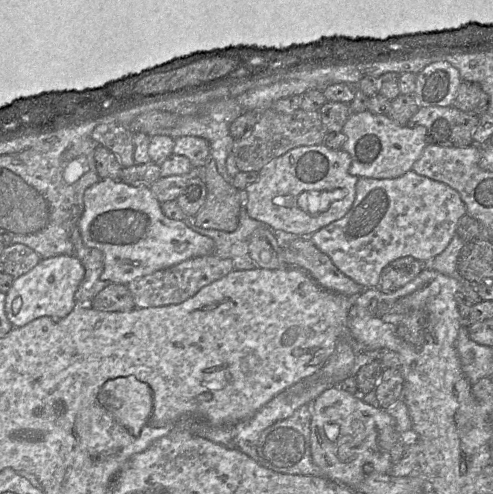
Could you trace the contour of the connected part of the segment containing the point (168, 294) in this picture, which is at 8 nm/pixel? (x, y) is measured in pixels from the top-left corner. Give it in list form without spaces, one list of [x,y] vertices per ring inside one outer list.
[[[214,254],[193,257],[173,266],[157,270],[134,279],[127,284],[137,308],[149,308],[180,304],[194,296],[204,286],[219,280],[235,268],[230,259],[222,259]]]

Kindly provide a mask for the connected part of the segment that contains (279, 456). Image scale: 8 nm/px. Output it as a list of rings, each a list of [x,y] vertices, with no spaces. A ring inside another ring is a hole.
[[[304,405],[290,417],[266,428],[260,435],[257,450],[261,466],[291,475],[324,477],[320,468],[313,462],[310,449],[311,407]]]

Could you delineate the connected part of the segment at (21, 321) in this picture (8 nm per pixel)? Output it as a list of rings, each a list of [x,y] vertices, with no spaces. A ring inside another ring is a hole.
[[[60,255],[41,259],[29,272],[15,278],[5,301],[5,312],[13,327],[23,327],[41,317],[65,318],[77,306],[75,292],[84,275],[80,260]]]

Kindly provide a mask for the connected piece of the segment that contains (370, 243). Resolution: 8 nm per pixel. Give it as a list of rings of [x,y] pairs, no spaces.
[[[408,171],[400,177],[392,179],[373,179],[373,178],[359,178],[356,184],[356,196],[351,209],[341,219],[332,222],[315,232],[311,237],[313,244],[328,255],[335,266],[347,277],[361,285],[364,289],[376,288],[379,285],[380,273],[382,269],[390,264],[392,261],[402,257],[413,257],[422,262],[428,262],[434,257],[442,253],[452,238],[456,234],[457,225],[462,216],[466,214],[466,207],[461,199],[460,194],[447,184],[432,180],[426,176],[416,174],[414,171]]]

